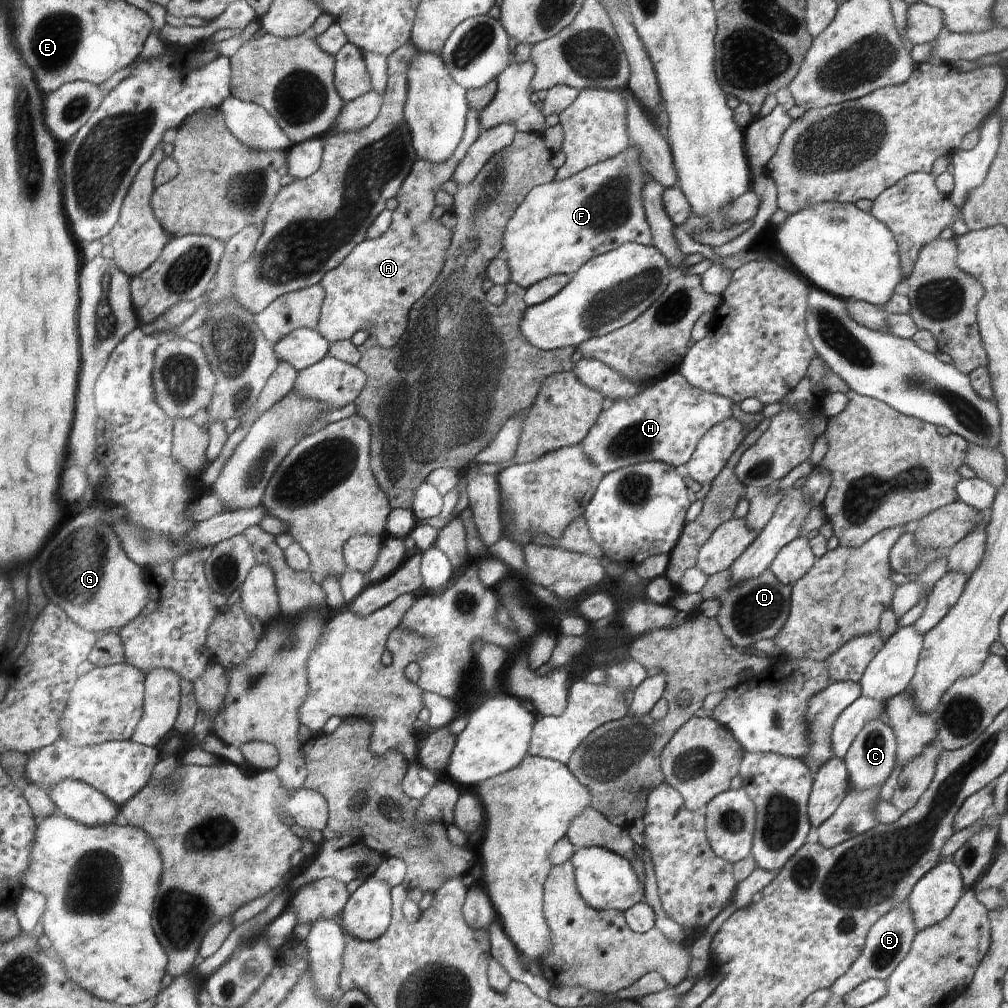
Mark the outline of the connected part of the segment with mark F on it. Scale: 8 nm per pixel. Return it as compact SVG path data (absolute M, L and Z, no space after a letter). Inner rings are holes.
M629 146L618 156L586 167L564 180L534 187L509 220L502 240L504 247L501 250L507 256L505 259L510 268L509 282L527 289L548 276L556 274L573 276L578 268L584 266L590 259L622 247L622 244L652 245L652 229L646 216L645 200L642 200L642 188L646 184L646 178L650 176L651 174L642 168L638 148Z

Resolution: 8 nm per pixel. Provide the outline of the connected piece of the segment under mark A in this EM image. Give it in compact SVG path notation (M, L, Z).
M469 108L462 140L454 154L444 162L417 159L396 195L398 206L392 212L388 230L376 238L364 239L344 260L319 282L325 288L324 306L315 328L331 344L352 338L358 330L376 338L381 348L392 348L409 326L413 305L433 286L445 264L451 230L432 216L436 196L442 184L453 180L454 170L461 164L468 149L480 136L480 111Z

